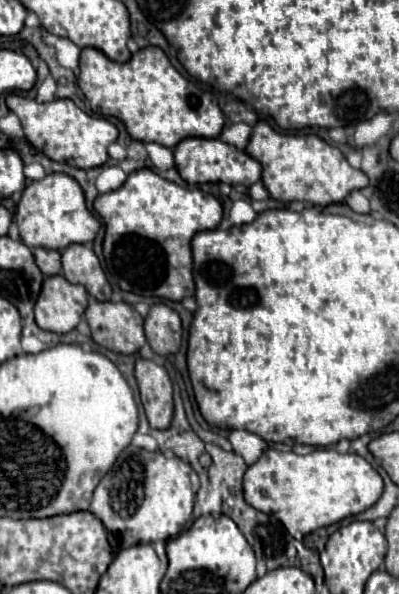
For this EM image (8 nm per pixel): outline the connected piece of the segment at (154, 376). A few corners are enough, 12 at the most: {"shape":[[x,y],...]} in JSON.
{"shape":[[153,360],[135,362],[151,428],[173,422],[173,382]]}

